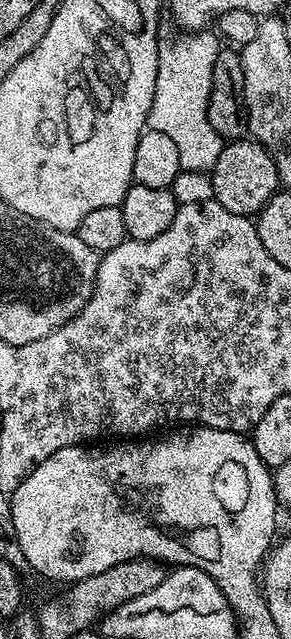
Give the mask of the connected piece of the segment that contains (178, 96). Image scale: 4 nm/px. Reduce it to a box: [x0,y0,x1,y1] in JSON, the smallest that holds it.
[146,30,225,173]

